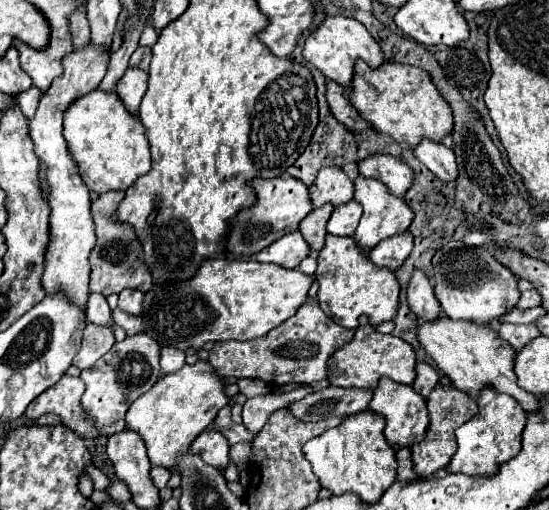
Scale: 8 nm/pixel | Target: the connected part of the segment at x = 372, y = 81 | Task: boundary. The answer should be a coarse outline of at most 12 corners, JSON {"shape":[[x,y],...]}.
{"shape":[[358,60],[350,102],[398,144],[440,142],[452,110],[430,74]]}

